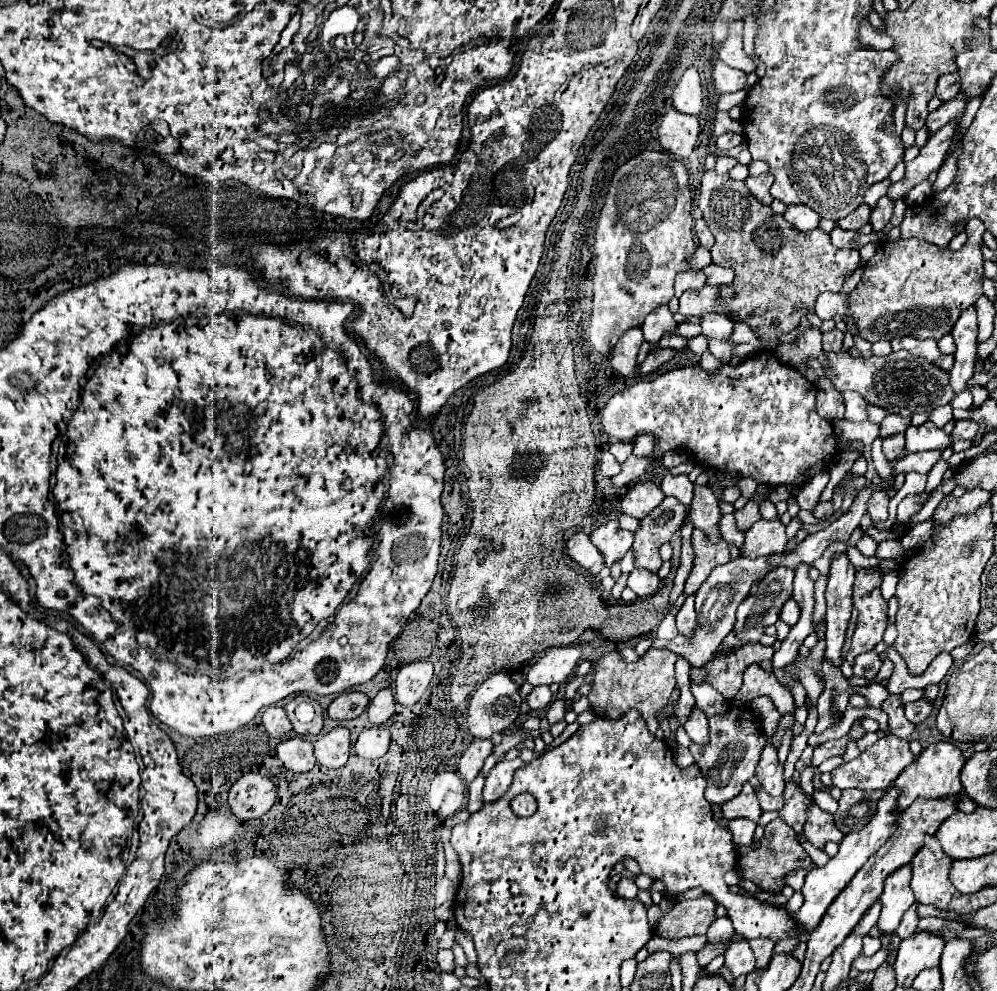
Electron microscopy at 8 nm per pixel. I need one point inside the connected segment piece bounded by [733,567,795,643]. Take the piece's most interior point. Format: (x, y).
(756, 612)

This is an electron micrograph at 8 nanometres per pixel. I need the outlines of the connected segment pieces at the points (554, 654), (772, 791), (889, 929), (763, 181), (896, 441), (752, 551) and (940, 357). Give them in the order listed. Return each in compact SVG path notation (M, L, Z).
M577 643L569 647L551 647L527 673L529 685L563 683L565 677L577 667L581 659L581 647Z
M767 743L761 751L761 759L755 767L755 777L759 779L763 791L769 795L781 795L785 781L783 781L783 767L777 761L777 749Z
M903 865L901 869L897 869L885 879L885 889L879 899L881 915L877 921L877 927L881 933L893 933L899 927L903 913L915 903L909 881L911 881L909 865Z
M763 173L763 175L759 175L759 177L747 177L747 179L745 179L745 185L747 185L749 191L753 193L753 197L755 197L759 203L763 203L763 205L771 205L771 201L773 201L773 197L769 195L771 183L773 183L771 173Z
M897 433L897 435L889 435L883 439L883 453L889 461L895 461L901 453L903 453L905 445L903 445L903 435Z
M779 519L771 521L757 521L751 525L751 529L745 531L745 541L741 545L741 557L757 559L761 555L773 555L773 553L783 553L787 547L787 537L785 537L785 525Z
M895 337L891 339L891 347L893 351L901 351L901 349L907 349L909 353L917 355L917 357L925 357L929 363L941 367L945 373L951 371L951 365L953 365L953 355L945 355L939 351L937 347L937 341L933 339L915 339L915 337Z

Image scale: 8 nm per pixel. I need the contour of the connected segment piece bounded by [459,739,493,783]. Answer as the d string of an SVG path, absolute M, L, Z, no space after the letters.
M475 739L475 741L467 747L467 751L461 755L459 775L461 775L467 783L471 783L471 781L477 777L477 773L479 773L481 767L483 767L483 761L485 761L485 757L491 753L491 749L493 749L493 743L491 743L491 741L479 741L479 739Z

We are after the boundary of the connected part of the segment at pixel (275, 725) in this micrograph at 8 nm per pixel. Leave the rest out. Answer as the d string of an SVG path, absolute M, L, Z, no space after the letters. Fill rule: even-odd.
M271 705L271 707L265 709L265 713L263 713L263 725L265 725L267 733L273 735L273 737L281 737L281 735L287 735L291 731L291 723L287 719L285 709L275 707L275 705Z

